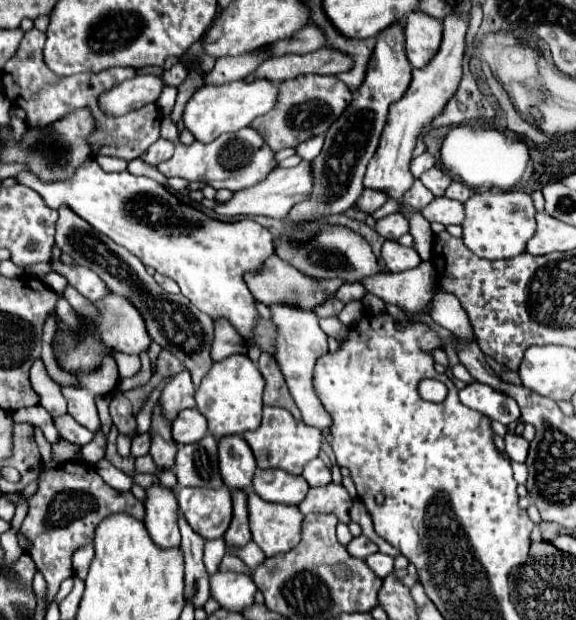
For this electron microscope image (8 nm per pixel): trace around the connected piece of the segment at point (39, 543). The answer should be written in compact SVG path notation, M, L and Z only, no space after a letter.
M69 460L57 468L41 472L39 490L29 502L29 512L19 528L19 534L29 540L27 554L33 558L37 570L41 570L47 580L45 604L51 604L59 584L73 576L71 554L79 546L91 544L95 526L109 514L117 512L127 512L137 520L143 520L143 502L137 500L131 492L119 492L107 486L91 464Z

